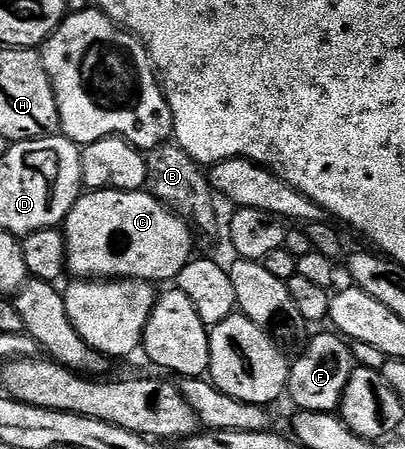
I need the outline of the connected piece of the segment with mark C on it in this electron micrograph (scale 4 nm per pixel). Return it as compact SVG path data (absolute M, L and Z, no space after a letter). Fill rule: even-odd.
M93 190L81 193L74 208L70 208L68 217L64 219L62 229L68 253L67 269L71 273L73 270L75 277L80 280L137 278L153 284L171 283L194 257L193 227L176 211L159 202L153 194L139 190Z

